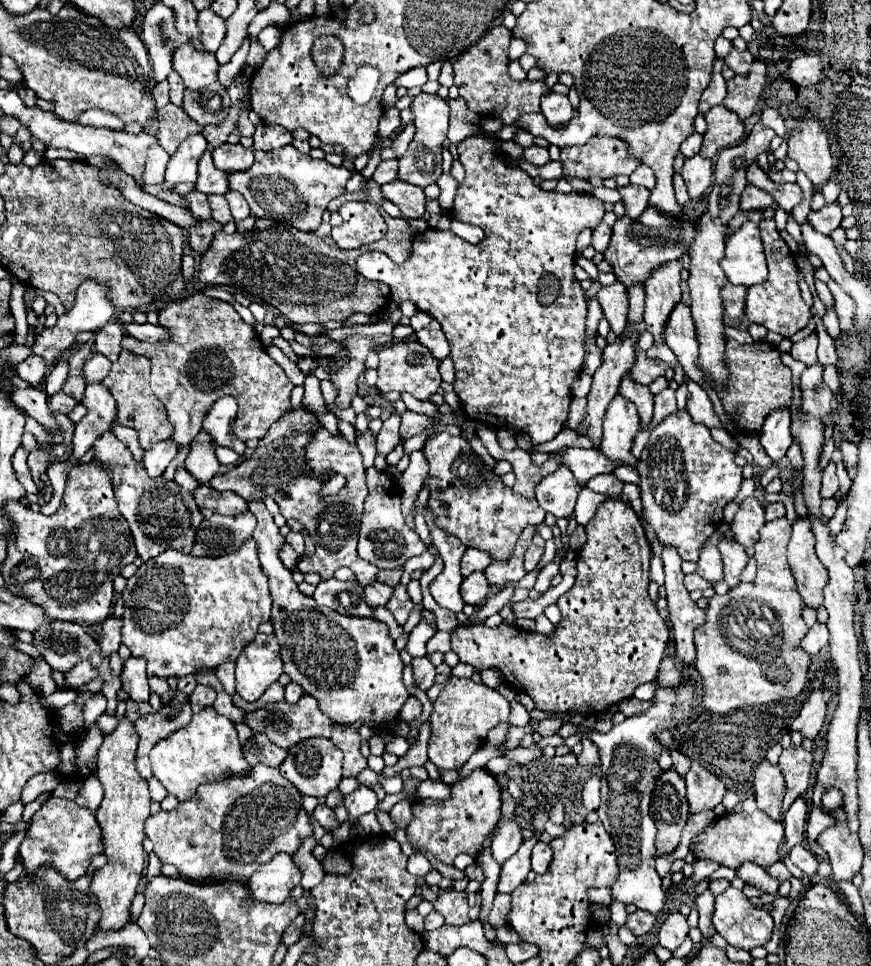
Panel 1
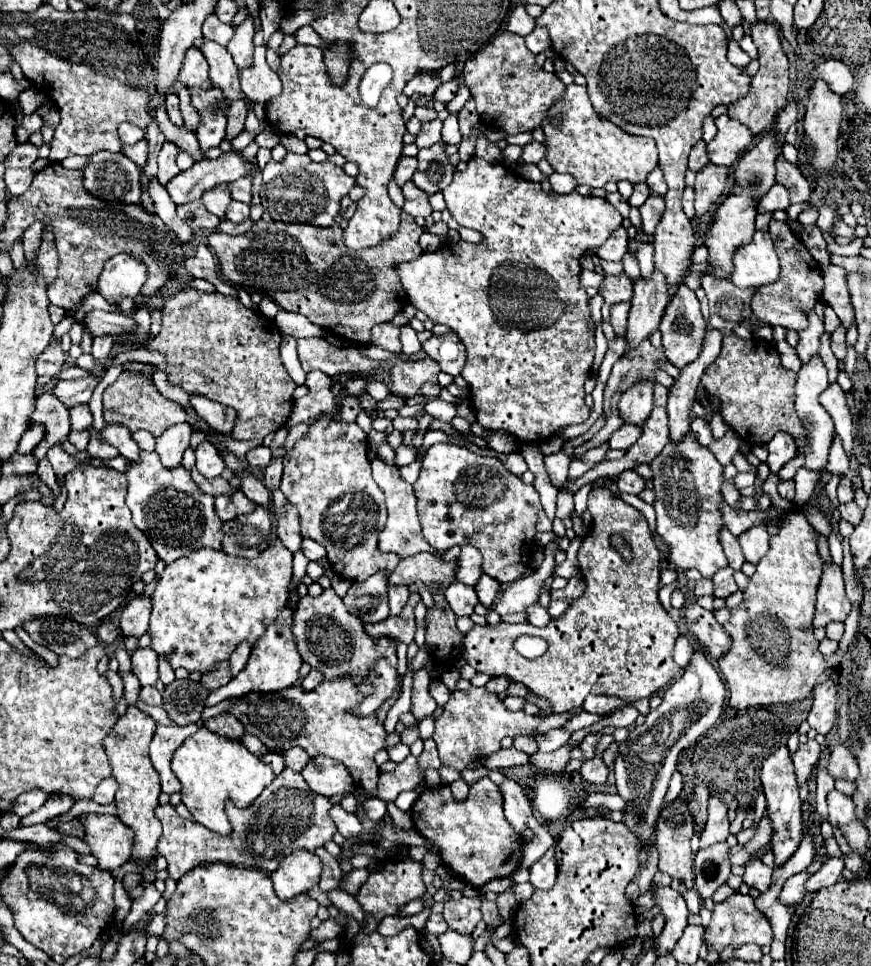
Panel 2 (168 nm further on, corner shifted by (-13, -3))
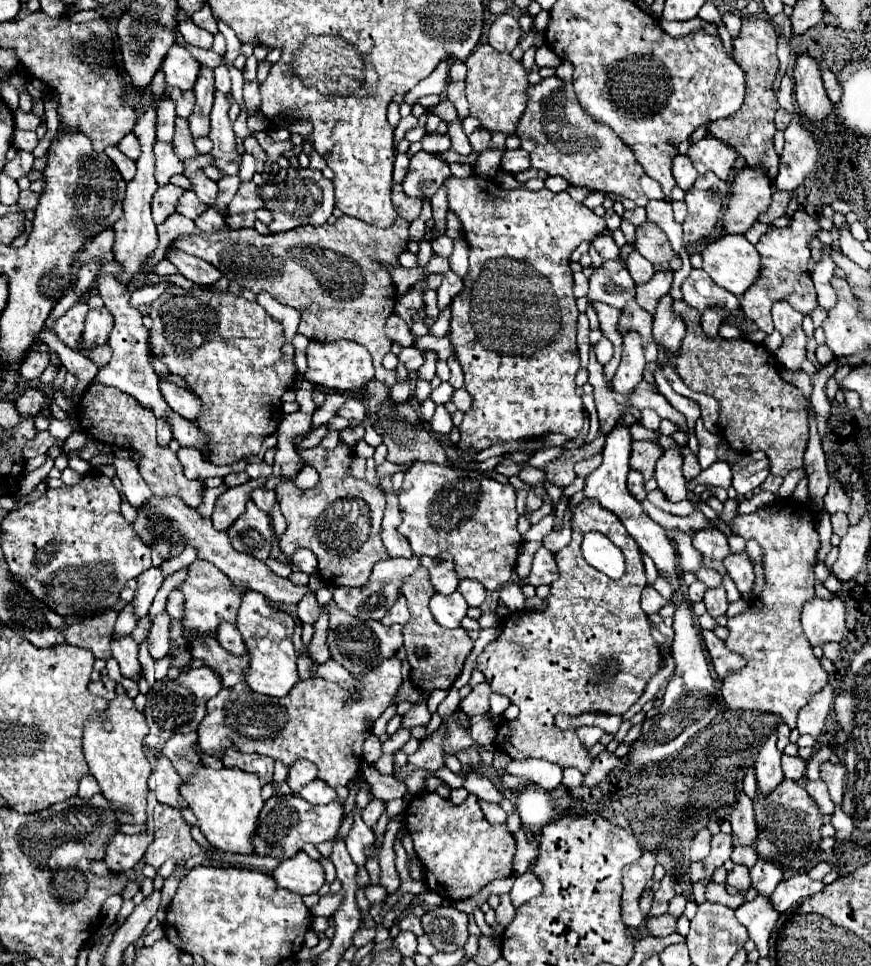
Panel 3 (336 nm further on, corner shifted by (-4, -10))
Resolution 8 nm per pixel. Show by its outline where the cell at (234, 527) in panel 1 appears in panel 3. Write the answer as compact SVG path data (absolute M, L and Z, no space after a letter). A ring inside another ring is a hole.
M252 500L246 504L246 512L226 532L238 552L250 554L258 560L266 560L270 556L274 538L270 518Z

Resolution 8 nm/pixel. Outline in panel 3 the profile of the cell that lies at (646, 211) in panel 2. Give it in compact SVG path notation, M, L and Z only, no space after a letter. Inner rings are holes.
M646 220L644 224L636 226L636 250L652 264L660 266L660 270L670 270L668 262L674 258L674 252L658 224Z

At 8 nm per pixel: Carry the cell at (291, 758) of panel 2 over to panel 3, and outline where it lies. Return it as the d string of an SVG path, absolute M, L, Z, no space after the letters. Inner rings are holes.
M300 760L300 762L294 762L294 766L290 766L286 784L292 788L292 792L300 792L302 786L312 782L314 778L316 778L316 766L312 762Z

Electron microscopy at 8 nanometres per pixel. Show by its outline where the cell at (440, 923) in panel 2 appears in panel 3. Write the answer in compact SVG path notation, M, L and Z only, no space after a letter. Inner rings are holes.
M410 914L410 916L406 916L402 922L400 922L400 930L410 930L410 932L414 932L416 936L422 936L424 934L424 930L422 930L422 922L420 922L420 918L416 918L414 914Z

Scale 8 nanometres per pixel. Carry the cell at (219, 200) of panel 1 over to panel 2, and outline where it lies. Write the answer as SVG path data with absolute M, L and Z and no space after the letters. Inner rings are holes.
M221 183L221 185L205 191L203 197L201 197L201 201L203 201L203 205L205 205L207 211L211 211L211 213L217 215L219 219L223 219L225 209L227 209L227 205L231 203L229 185L227 185L227 183Z

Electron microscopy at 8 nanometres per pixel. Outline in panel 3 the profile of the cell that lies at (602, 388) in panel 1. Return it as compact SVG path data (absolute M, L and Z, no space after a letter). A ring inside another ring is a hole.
M632 250L632 254L626 260L626 268L636 284L644 284L654 276L654 266L638 250Z

